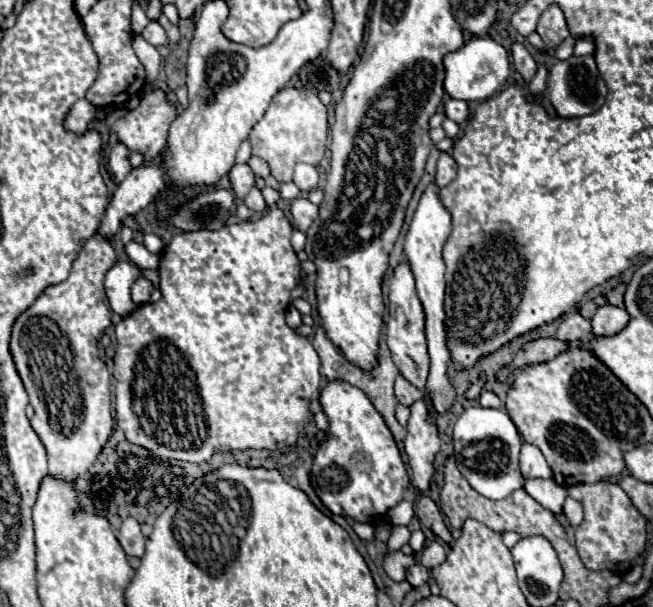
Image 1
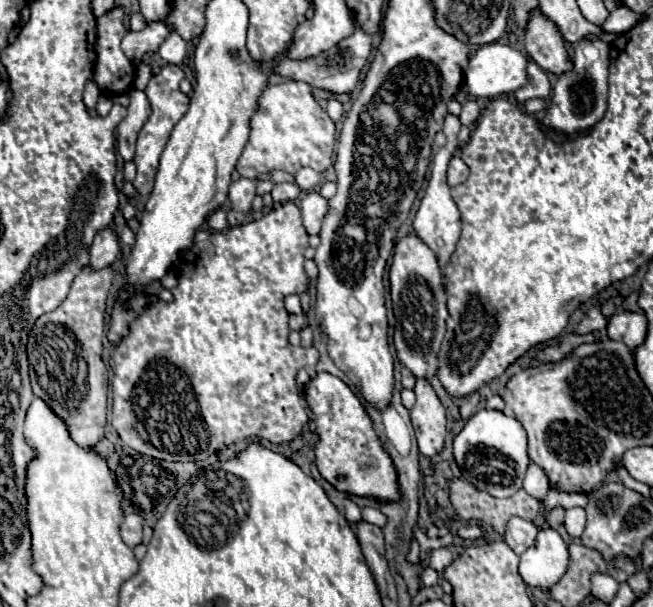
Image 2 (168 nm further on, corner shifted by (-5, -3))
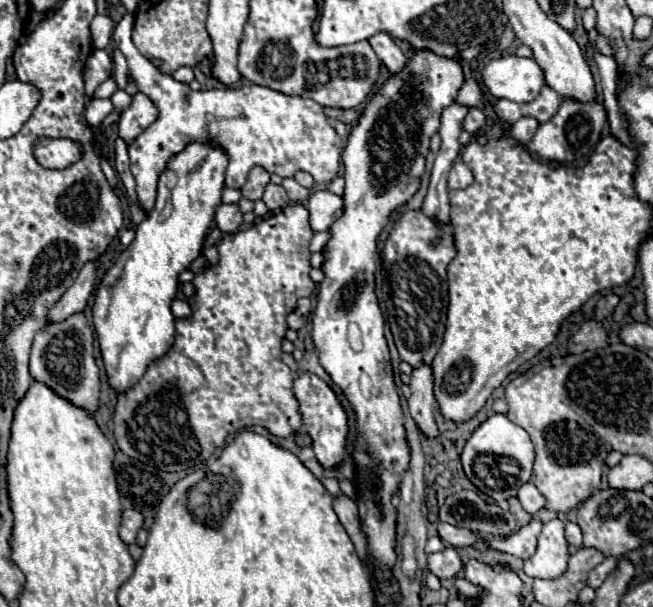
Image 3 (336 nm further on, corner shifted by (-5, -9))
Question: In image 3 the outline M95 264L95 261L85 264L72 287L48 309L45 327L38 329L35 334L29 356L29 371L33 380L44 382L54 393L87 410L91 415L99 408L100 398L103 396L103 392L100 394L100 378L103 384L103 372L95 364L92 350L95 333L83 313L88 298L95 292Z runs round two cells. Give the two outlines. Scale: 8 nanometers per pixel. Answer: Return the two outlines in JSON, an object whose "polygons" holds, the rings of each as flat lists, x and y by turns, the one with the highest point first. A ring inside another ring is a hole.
{"polygons":[[[95,261,85,264,71,288,48,309,45,326,64,322,73,314,83,313,88,304,88,298,95,292,97,281,97,265]],[[73,314,70,318,64,320,64,322,38,329,32,341,29,356,29,371,33,380,44,382,46,386,54,390,54,393,58,393,59,396,66,398,67,401,72,402,72,404,79,408,87,410,91,415,94,415,97,408,99,408,100,398,103,396,103,392,100,394,100,378,103,384,103,372,94,361,95,357,92,350,94,339,95,333,93,327,86,319,85,314]]]}

